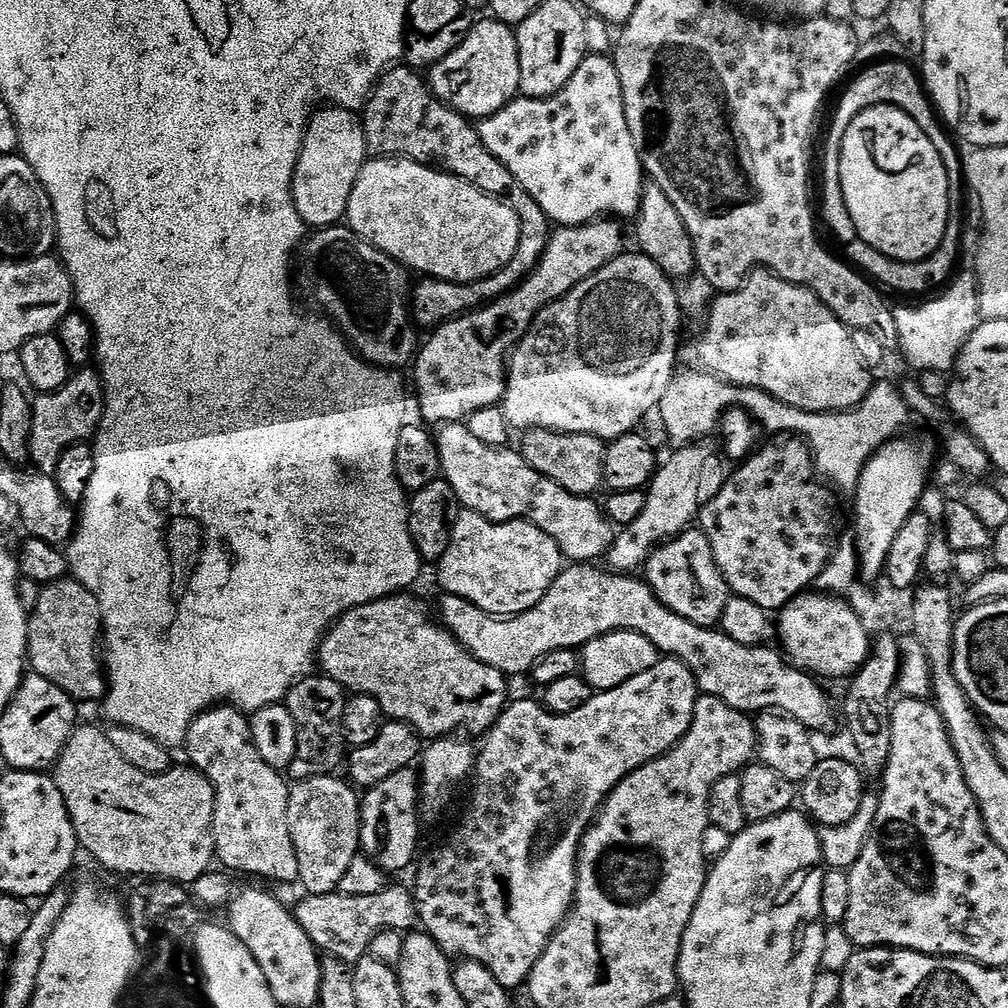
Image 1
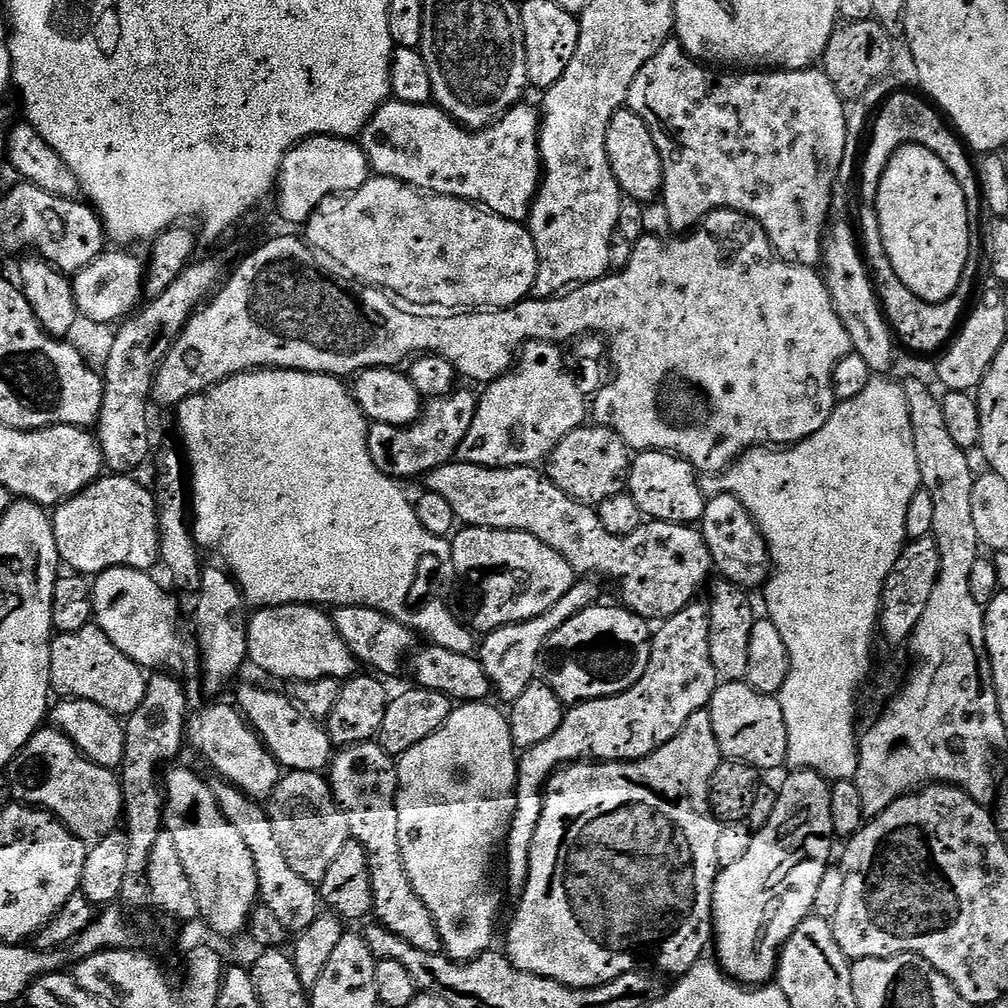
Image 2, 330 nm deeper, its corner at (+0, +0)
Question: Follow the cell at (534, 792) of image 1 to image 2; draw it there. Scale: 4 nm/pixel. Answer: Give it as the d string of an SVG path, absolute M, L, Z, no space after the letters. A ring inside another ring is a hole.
M707 603L687 604L657 628L660 629L657 632L655 629L651 637L650 662L630 690L571 705L554 734L533 748L523 749L516 769L512 818L506 833L508 884L515 890L523 889L528 877L528 851L544 804L544 789L553 772L577 762L627 762L646 758L677 736L688 719L696 712L705 711L712 701L718 677L710 658Z

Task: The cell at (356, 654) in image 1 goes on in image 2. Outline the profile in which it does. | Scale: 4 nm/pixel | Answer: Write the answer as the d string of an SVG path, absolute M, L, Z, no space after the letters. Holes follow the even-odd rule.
M280 604L276 608L261 608L253 613L252 621L246 627L247 659L252 664L256 663L262 671L269 672L280 680L296 680L295 682L320 682L325 678L332 682L343 682L357 675L358 661L344 640L337 636L336 626L327 611L310 604Z

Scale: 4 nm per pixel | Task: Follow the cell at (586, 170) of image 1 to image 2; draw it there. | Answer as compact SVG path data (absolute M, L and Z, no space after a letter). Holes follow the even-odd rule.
M395 98L389 99L368 120L358 137L364 149L368 167L377 176L400 180L425 194L453 196L455 200L467 200L470 204L483 206L489 212L505 216L508 220L523 221L542 184L542 165L538 137L542 116L527 102L521 102L500 117L495 124L479 130L469 130L455 123L447 112L427 104L407 104Z

